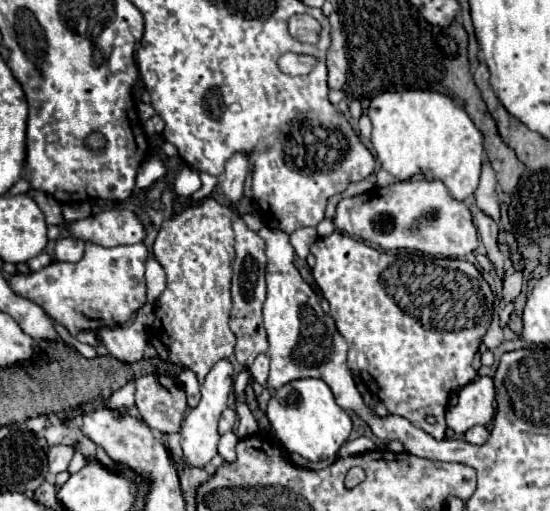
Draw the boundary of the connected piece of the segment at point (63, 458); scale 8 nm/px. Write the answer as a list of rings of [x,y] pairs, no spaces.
[[[59,444],[59,446],[53,446],[47,454],[49,458],[49,472],[53,474],[59,474],[63,470],[67,470],[71,458],[73,458],[73,446],[65,446],[65,444]]]

